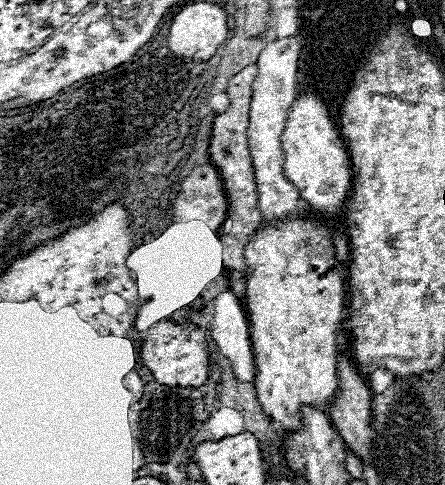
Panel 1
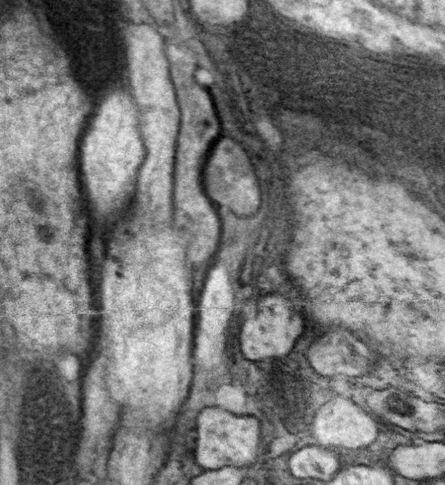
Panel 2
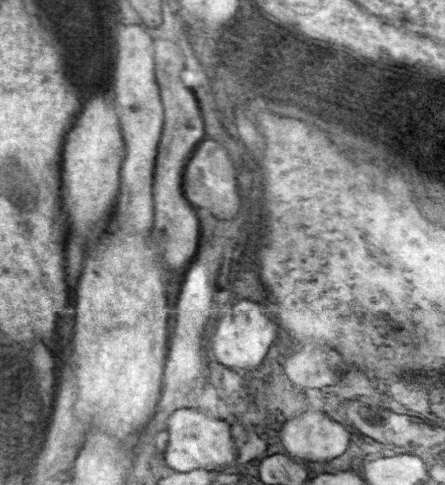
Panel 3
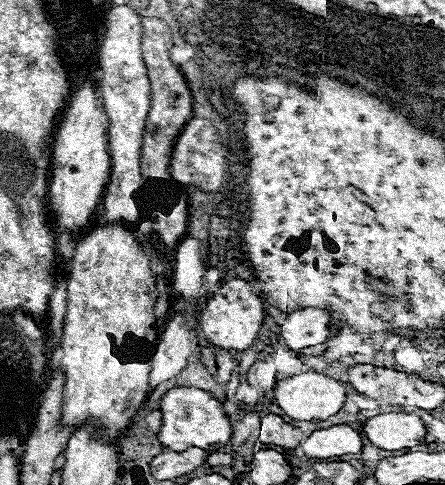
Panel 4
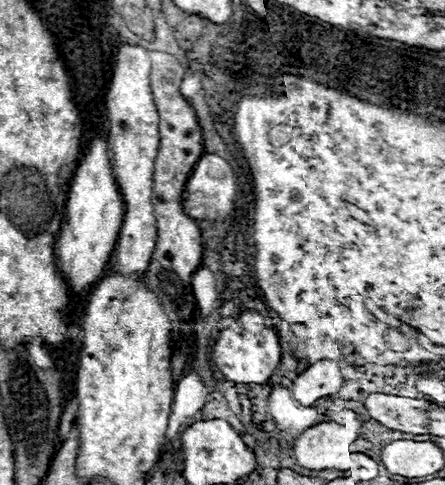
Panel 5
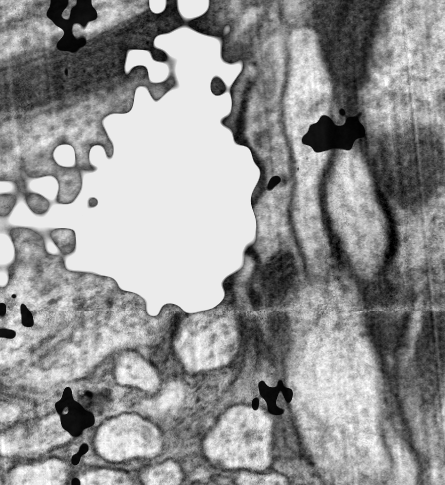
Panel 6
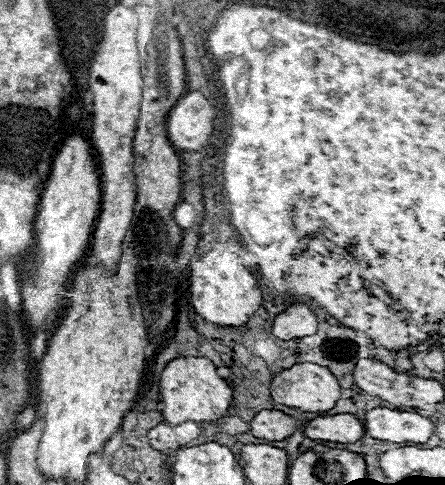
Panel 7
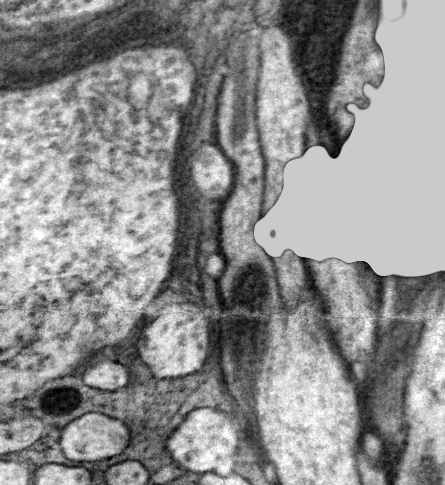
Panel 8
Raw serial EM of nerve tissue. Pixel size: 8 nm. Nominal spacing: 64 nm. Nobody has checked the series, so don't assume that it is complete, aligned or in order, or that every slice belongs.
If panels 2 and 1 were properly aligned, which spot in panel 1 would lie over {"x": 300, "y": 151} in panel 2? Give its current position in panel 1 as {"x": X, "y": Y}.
{"x": 130, "y": 182}

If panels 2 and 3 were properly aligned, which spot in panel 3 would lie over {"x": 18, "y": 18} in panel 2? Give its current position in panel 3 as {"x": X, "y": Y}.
{"x": 6, "y": 13}

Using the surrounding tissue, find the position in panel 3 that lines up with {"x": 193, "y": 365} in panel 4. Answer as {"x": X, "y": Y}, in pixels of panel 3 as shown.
{"x": 201, "y": 386}

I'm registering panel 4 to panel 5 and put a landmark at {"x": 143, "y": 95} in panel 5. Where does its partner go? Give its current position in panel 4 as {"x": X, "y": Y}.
{"x": 135, "y": 57}

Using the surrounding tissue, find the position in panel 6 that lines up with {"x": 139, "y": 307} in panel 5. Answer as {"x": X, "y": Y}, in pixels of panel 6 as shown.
{"x": 311, "y": 289}

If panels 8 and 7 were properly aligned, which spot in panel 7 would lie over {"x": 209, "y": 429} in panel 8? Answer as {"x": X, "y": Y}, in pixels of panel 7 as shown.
{"x": 190, "y": 378}

